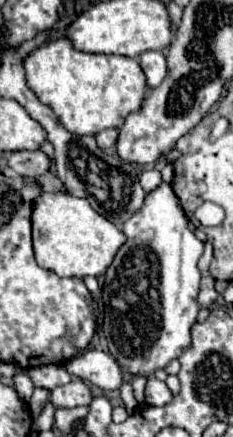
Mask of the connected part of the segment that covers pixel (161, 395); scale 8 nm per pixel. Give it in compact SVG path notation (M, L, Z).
M150 377L146 383L146 403L148 405L168 405L172 401L172 393L164 381Z

